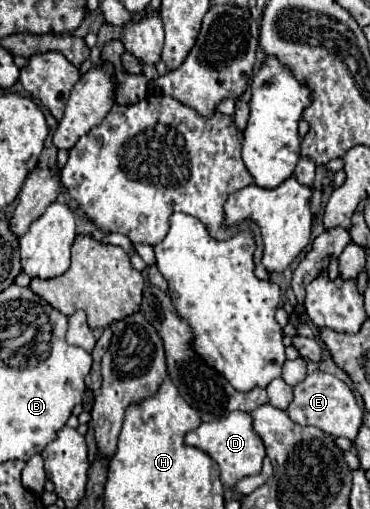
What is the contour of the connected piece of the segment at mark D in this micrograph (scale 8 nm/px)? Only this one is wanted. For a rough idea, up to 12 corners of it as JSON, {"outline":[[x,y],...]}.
{"outline":[[242,411],[202,423],[186,443],[220,465],[224,487],[258,475],[264,443]]}

